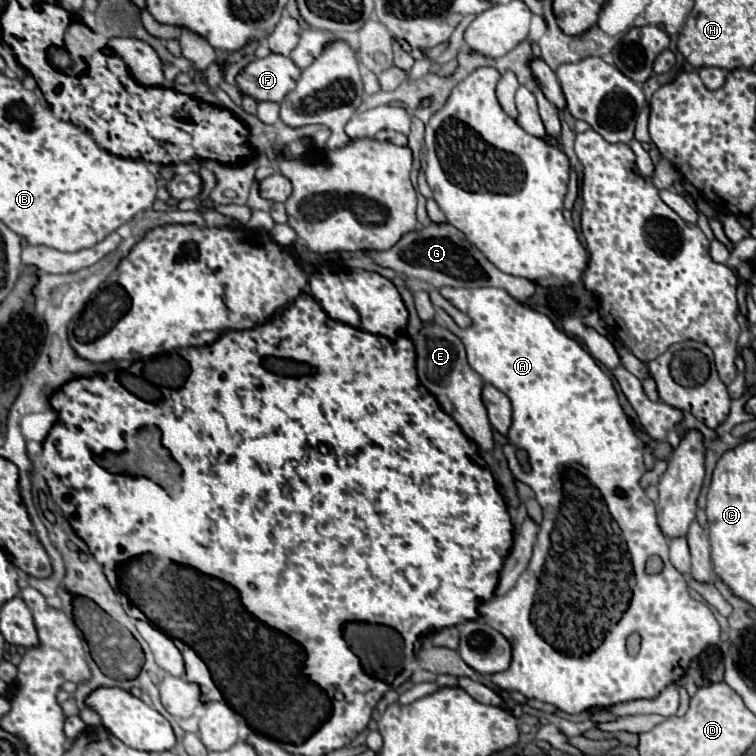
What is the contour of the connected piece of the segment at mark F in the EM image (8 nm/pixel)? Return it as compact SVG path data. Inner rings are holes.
M270 53L264 59L254 59L236 75L236 87L242 95L250 95L258 103L280 103L288 91L296 87L300 69L290 57Z

